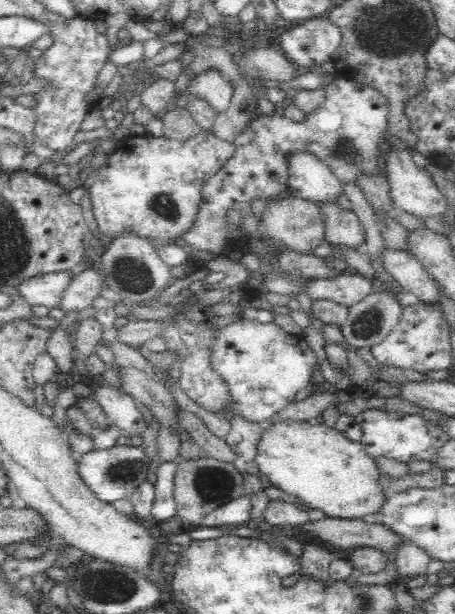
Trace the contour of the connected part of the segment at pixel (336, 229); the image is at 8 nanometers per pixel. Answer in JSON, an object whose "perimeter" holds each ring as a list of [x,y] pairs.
{"perimeter":[[[320,203],[321,214],[325,220],[324,236],[331,245],[362,247],[365,233],[358,216],[354,212],[343,210],[336,203]]]}

